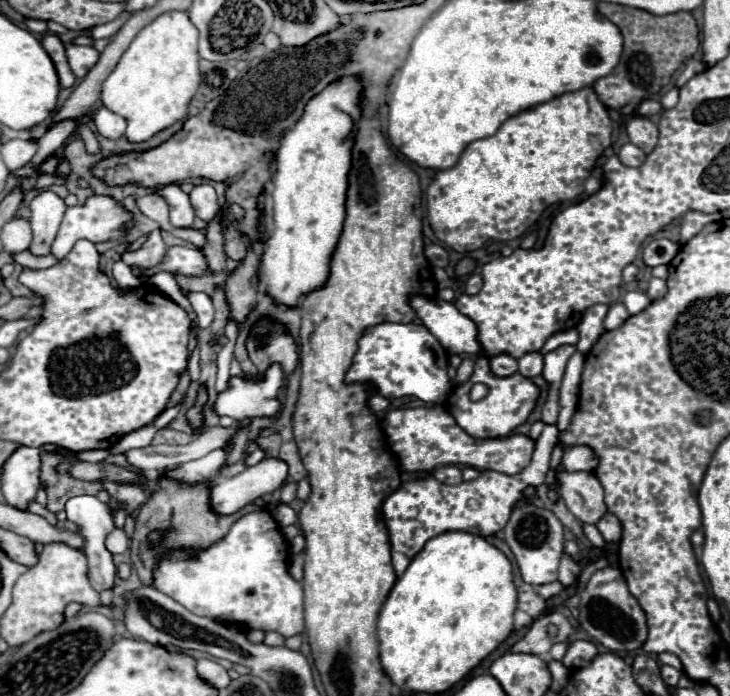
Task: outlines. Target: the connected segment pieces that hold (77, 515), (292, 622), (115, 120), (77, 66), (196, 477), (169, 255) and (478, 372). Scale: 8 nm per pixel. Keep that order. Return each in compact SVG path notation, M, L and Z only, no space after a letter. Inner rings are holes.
M80 495L80 497L72 497L66 503L66 515L68 521L76 523L80 537L84 539L84 555L88 557L88 579L90 585L96 591L104 591L104 589L114 589L114 579L118 573L118 567L114 565L114 557L112 553L106 549L106 537L108 533L114 529L114 519L112 519L112 511L106 503L102 503L98 497L90 497L90 495Z
M262 509L252 511L244 517L240 517L224 539L212 543L206 549L194 549L194 547L180 547L170 553L164 553L162 559L156 563L156 569L152 573L154 581L152 585L184 605L188 611L200 617L212 617L230 625L244 625L248 623L248 629L262 629L262 631L278 631L284 637L298 635L304 631L304 605L302 605L302 585L294 581L288 573L288 541L280 533L280 525L274 521L274 517Z
M100 107L96 111L94 123L98 127L98 133L108 137L108 139L118 139L126 131L126 119L116 115L116 113L112 113L112 111L108 111L106 107Z
M70 45L70 47L66 47L66 57L68 57L68 63L70 63L72 73L82 79L98 63L100 53L94 47Z
M216 449L196 461L178 465L174 469L168 469L166 475L184 483L200 483L204 479L212 479L216 477L216 473L220 471L220 467L224 467L228 453L224 449Z
M172 247L166 251L162 263L146 273L154 275L156 271L168 271L168 273L178 273L178 275L202 275L206 271L206 257L202 251Z
M478 357L476 359L476 367L474 367L474 373L472 377L458 385L454 389L454 393L450 395L448 399L448 411L450 415L456 419L456 423L474 439L492 439L492 437L506 437L510 435L520 423L524 423L530 415L530 411L534 409L536 405L536 399L538 399L538 387L530 381L530 379L524 379L520 373L512 375L512 377L496 377L490 373L490 367L488 367L488 359L484 357ZM474 383L484 383L488 385L488 395L476 403L472 403L468 399L468 393L470 393L470 387Z

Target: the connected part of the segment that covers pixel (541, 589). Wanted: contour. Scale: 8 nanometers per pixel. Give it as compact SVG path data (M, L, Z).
M554 581L554 583L546 583L546 585L538 585L536 591L538 591L540 597L550 599L550 597L554 597L554 595L558 595L562 591L562 583L560 581Z

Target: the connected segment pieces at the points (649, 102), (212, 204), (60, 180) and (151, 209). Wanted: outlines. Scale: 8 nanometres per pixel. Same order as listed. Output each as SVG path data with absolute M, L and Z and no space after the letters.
M646 99L646 101L642 101L640 107L638 107L638 113L640 113L640 115L656 115L656 113L660 113L660 111L662 111L662 105L660 105L656 99Z
M210 183L196 185L192 189L192 193L190 193L190 201L192 201L192 207L194 207L196 215L206 223L210 223L220 211L216 191L214 191L214 187Z
M40 175L38 179L36 179L36 183L32 185L32 189L46 189L46 187L50 187L50 185L64 185L64 177L60 177L60 175Z
M152 193L152 195L140 197L140 199L136 199L136 205L146 217L154 219L160 225L160 229L166 229L166 231L174 229L168 219L168 203L164 203L164 199L160 199L158 195Z

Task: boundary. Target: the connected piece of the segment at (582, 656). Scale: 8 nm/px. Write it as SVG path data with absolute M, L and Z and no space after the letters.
M572 641L568 645L568 651L566 651L562 663L568 669L580 669L580 667L586 667L596 657L596 653L598 653L598 649L592 641Z

